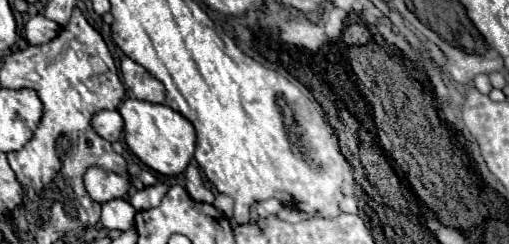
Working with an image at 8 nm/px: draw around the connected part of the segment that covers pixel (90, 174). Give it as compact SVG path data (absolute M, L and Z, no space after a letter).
M89 167L85 173L85 189L95 203L107 203L117 197L125 197L129 181L117 173L107 173L99 167Z

